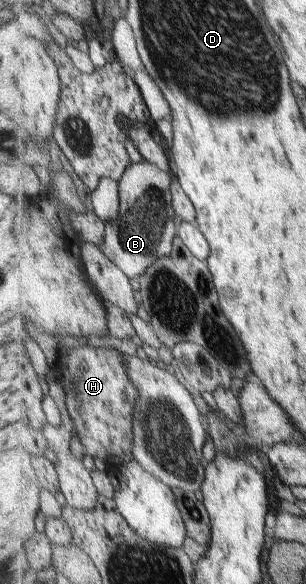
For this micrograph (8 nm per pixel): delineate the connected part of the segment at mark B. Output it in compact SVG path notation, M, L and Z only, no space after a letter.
M145 160L132 163L117 181L119 216L106 223L104 245L99 247L129 278L140 279L159 257L172 253L177 236L172 179L171 173Z

